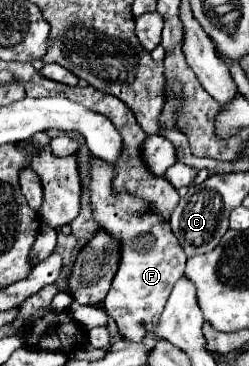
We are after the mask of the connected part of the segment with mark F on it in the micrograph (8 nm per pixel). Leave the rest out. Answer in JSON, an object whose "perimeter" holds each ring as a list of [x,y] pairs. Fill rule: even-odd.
{"perimeter":[[[97,157],[89,163],[89,195],[91,211],[99,229],[119,243],[121,259],[111,283],[111,289],[103,301],[109,317],[115,319],[121,337],[133,343],[141,343],[149,331],[153,331],[163,313],[165,301],[175,285],[175,281],[185,271],[187,255],[181,249],[177,237],[169,227],[169,221],[141,197],[129,191],[115,191],[113,177],[115,167]]]}

